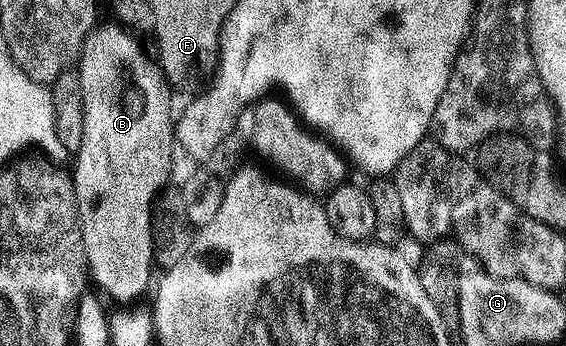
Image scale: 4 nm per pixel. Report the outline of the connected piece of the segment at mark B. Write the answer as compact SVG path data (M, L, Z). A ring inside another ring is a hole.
M96 24L79 52L77 72L83 96L85 135L81 135L81 147L73 157L73 180L90 280L94 284L96 281L111 297L133 297L145 285L152 284L155 244L151 238L151 206L170 182L167 180L171 177L171 160L177 154L177 142L173 113L171 117L173 89L167 84L163 69L152 54L150 57L143 50L131 29L114 24Z

